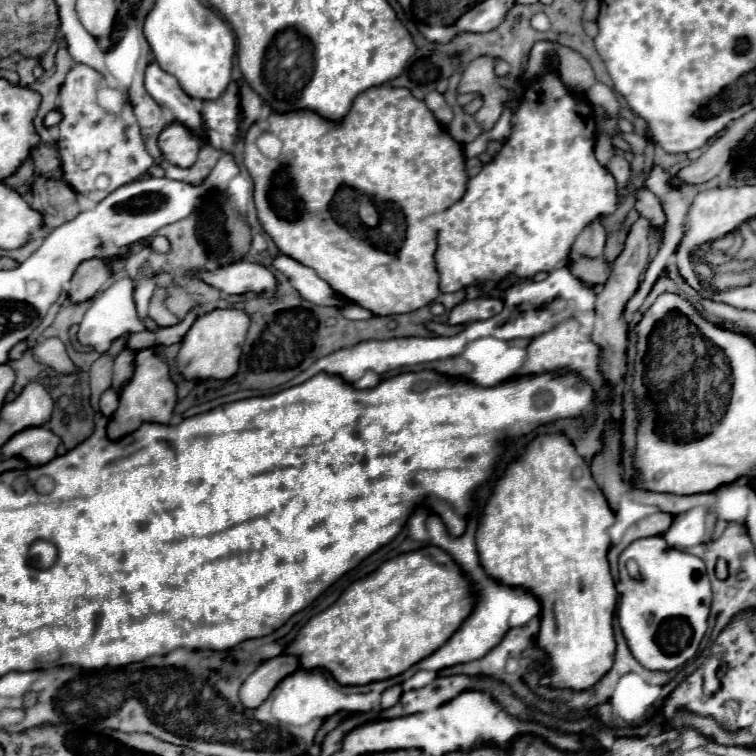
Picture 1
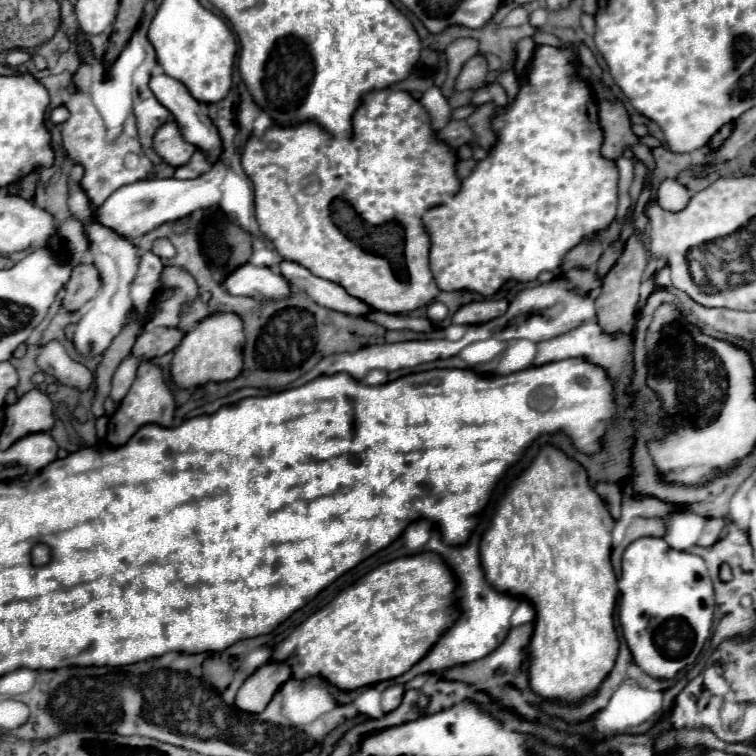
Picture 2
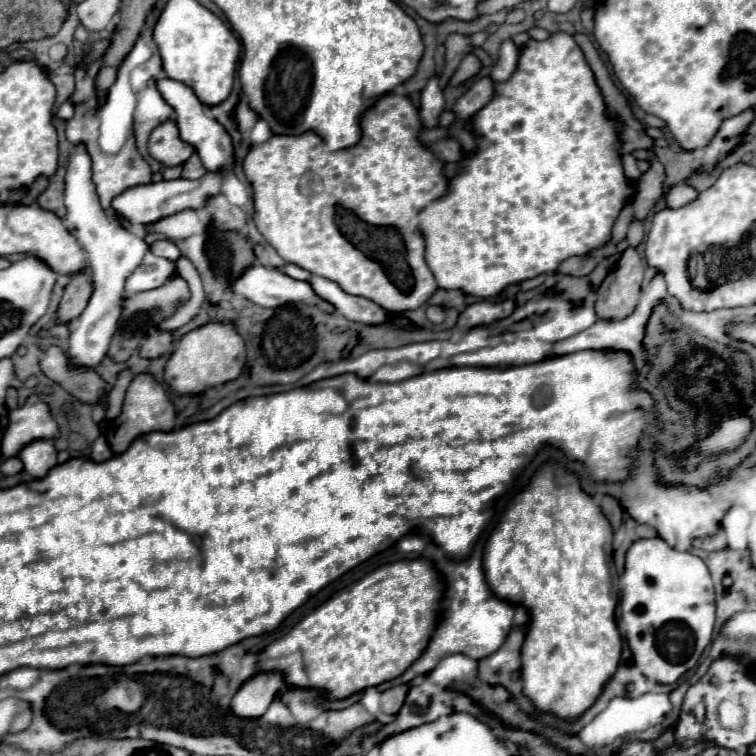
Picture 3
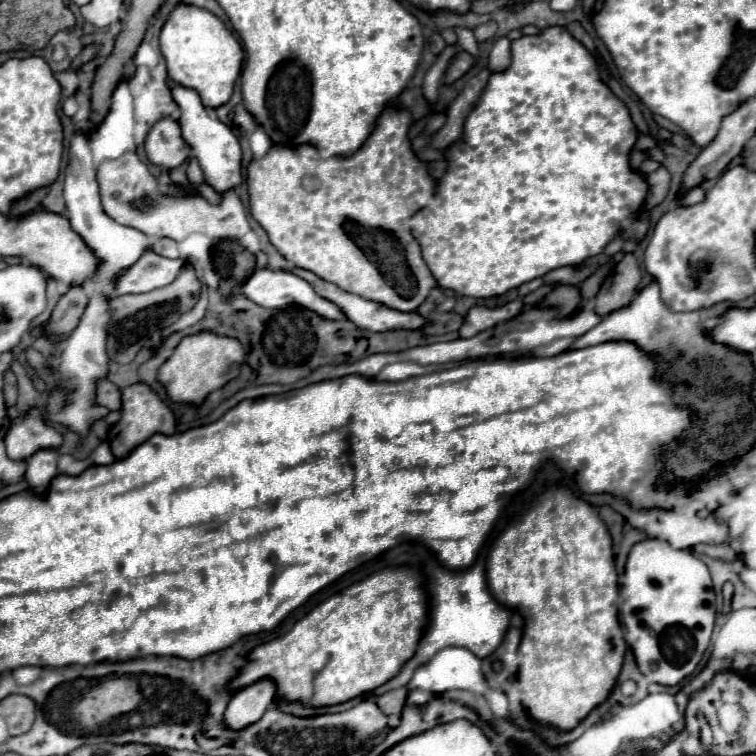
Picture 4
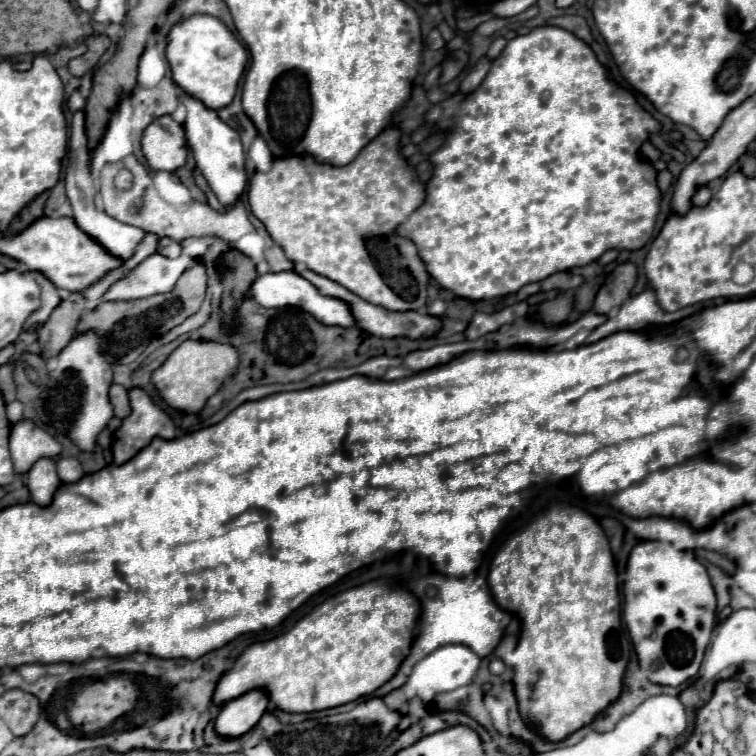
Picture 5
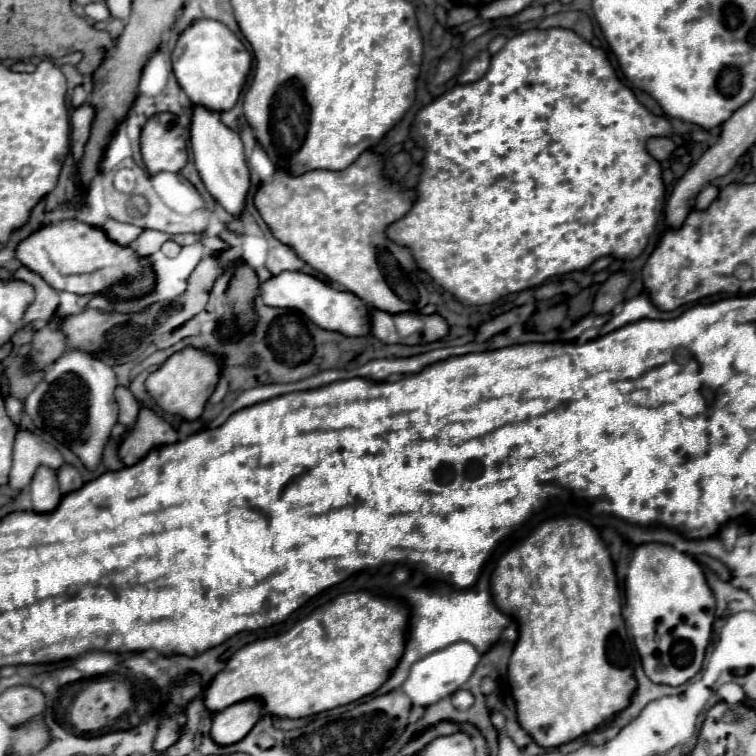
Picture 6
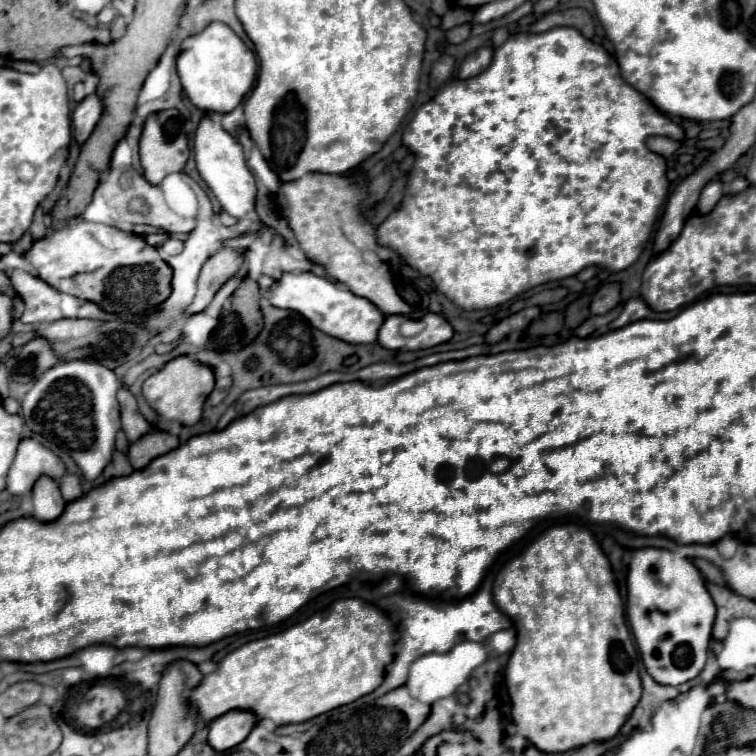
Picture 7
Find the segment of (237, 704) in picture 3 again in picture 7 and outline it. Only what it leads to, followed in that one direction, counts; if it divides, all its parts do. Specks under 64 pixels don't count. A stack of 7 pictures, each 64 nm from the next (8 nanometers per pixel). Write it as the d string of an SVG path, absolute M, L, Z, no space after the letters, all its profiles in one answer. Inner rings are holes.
M232 710L210 722L208 744L216 752L228 752L246 740L246 736L254 728L254 724L256 724L256 716L252 712Z

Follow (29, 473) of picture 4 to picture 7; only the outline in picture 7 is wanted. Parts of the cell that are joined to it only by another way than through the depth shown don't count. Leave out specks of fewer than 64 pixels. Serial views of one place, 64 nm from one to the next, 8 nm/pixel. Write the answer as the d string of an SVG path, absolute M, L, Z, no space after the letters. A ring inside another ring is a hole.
M42 476L32 488L32 502L34 502L34 518L40 522L58 520L66 508L66 502L60 494L56 480L46 476Z

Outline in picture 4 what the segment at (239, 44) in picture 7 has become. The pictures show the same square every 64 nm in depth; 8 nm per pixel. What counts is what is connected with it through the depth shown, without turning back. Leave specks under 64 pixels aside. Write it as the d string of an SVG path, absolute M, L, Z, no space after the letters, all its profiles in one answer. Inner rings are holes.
M190 4L176 6L162 28L160 50L166 58L170 80L196 90L204 106L218 108L230 100L234 84L242 72L244 52L240 42L218 16Z

